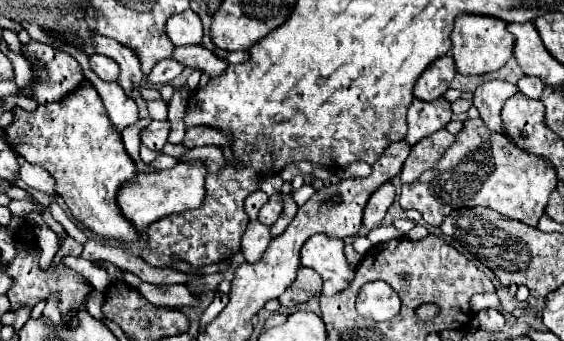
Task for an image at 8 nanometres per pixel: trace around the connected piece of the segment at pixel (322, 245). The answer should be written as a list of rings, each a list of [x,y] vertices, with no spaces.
[[[315,235],[307,239],[301,249],[301,265],[315,269],[323,279],[323,295],[331,297],[349,287],[355,277],[355,269],[343,255],[343,241]]]

